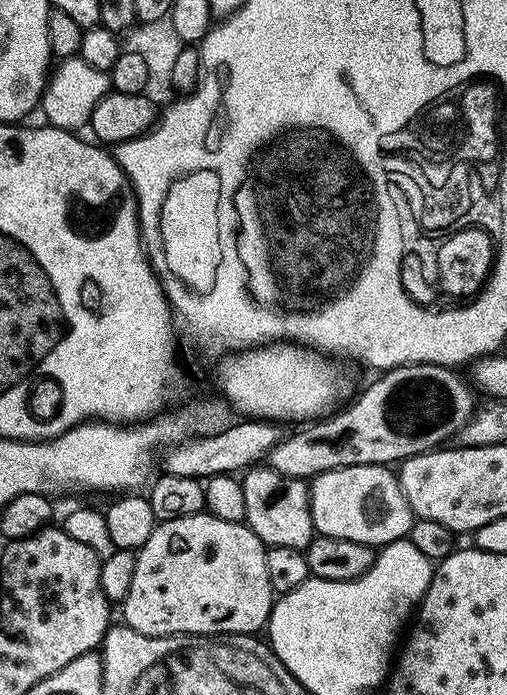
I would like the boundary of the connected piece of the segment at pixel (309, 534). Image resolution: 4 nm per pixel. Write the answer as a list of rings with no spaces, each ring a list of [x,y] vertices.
[[[252,466],[242,476],[242,495],[246,497],[244,523],[268,548],[290,546],[307,549],[312,541],[314,529],[310,514],[309,485],[295,474],[287,476],[276,468]]]

